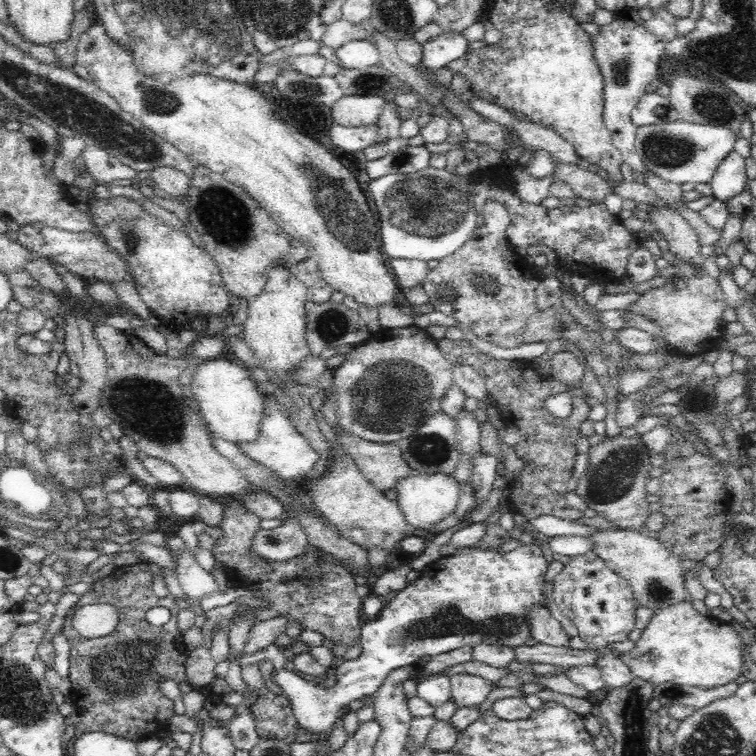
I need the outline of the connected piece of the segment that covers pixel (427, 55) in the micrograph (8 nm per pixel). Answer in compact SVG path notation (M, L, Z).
M443 32L422 45L420 64L432 70L444 68L449 62L460 58L468 50L468 40L461 32Z

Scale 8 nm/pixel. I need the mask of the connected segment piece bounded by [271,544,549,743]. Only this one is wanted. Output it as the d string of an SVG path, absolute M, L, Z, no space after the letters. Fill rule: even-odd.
M531 544L526 546L520 546L516 550L510 550L508 552L500 552L498 549L489 548L482 549L478 545L473 545L472 547L464 547L457 549L457 554L454 556L441 557L436 560L432 565L426 566L421 572L418 580L414 584L409 584L406 589L399 592L399 594L390 603L386 604L385 608L380 612L380 616L372 622L368 622L362 626L361 634L361 646L362 652L360 656L356 659L344 661L340 666L336 667L336 683L332 687L323 686L322 683L314 683L306 676L298 675L294 670L278 669L271 674L271 679L274 684L277 684L284 691L285 698L292 703L292 711L294 712L294 717L302 728L306 729L308 733L314 735L314 740L318 743L323 743L328 741L330 732L334 723L337 721L338 712L346 706L354 706L363 698L368 698L372 696L372 692L376 693L378 688L382 686L382 682L388 673L395 668L402 668L406 665L413 665L422 656L436 656L443 653L448 653L466 646L474 647L478 644L500 644L512 647L514 649L518 646L523 646L525 642L531 638L531 630L528 629L526 621L524 621L524 612L528 612L530 608L542 607L543 605L543 591L545 590L545 579L544 576L547 572L548 562L544 559L544 552L538 547L538 545Z

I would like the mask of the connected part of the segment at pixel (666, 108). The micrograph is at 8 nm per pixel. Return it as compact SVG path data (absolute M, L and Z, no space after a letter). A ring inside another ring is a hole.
M657 92L644 94L637 106L632 110L631 120L633 124L640 126L650 126L650 124L660 124L660 122L672 122L679 120L678 112L670 105L669 98L660 96Z

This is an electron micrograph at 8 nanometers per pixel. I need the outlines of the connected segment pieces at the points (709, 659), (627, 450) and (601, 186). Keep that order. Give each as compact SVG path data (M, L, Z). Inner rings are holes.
M691 598L682 605L652 612L654 613L650 618L650 623L646 626L646 630L642 632L636 646L630 652L620 654L620 657L628 663L634 676L651 682L653 685L661 682L672 682L677 685L711 689L735 681L742 674L743 643L732 624L712 615L703 616L694 608Z
M636 433L635 436L627 438L623 435L616 435L608 441L604 440L598 445L591 446L591 449L587 453L589 456L589 465L585 474L579 479L575 492L579 494L587 503L588 507L598 511L598 514L612 522L614 526L619 526L621 529L646 531L644 524L648 520L648 515L651 514L648 511L650 502L646 499L649 495L649 483L648 472L654 468L654 459L650 456L650 451L644 445L641 435Z
M555 160L555 181L564 181L570 185L574 196L587 198L592 203L603 203L605 196L612 192L599 174L578 167L574 164L564 164Z

